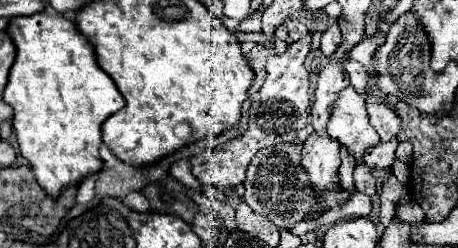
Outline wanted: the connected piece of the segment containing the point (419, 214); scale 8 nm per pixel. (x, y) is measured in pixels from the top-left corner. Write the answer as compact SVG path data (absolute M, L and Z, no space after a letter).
M408 202L398 208L398 218L408 224L418 224L424 220L424 212L420 210L420 206L416 206L416 202Z

